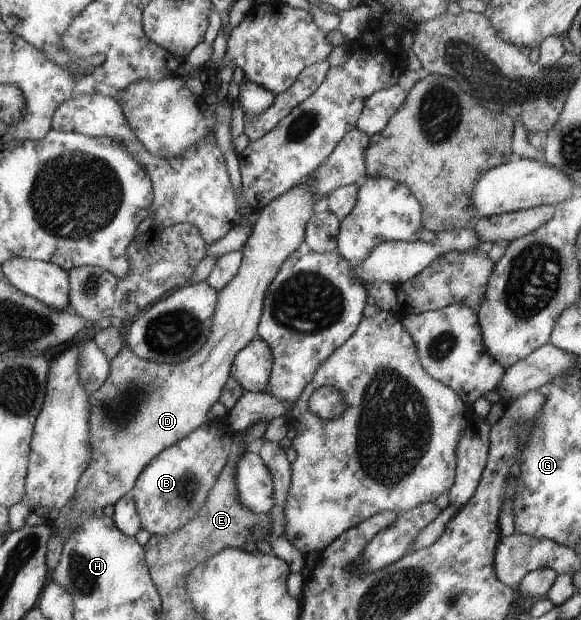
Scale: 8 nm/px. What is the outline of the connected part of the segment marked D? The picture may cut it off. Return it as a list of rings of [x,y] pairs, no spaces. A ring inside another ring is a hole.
[[[301,181],[256,214],[250,237],[242,248],[241,268],[234,279],[218,292],[211,335],[196,355],[169,366],[146,361],[125,345],[112,358],[110,375],[105,384],[89,393],[89,432],[93,459],[78,480],[69,527],[66,530],[54,529],[54,532],[65,537],[65,543],[69,535],[96,509],[114,505],[130,493],[144,468],[160,452],[183,440],[206,421],[206,411],[210,411],[210,407],[218,401],[231,378],[231,365],[235,357],[258,337],[258,325],[268,288],[288,256],[305,241],[307,225],[315,215],[316,200],[315,185]]]

